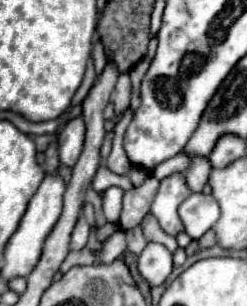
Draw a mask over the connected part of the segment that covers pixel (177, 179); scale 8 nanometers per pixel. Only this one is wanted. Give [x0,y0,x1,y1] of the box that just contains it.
[152,174,190,236]

